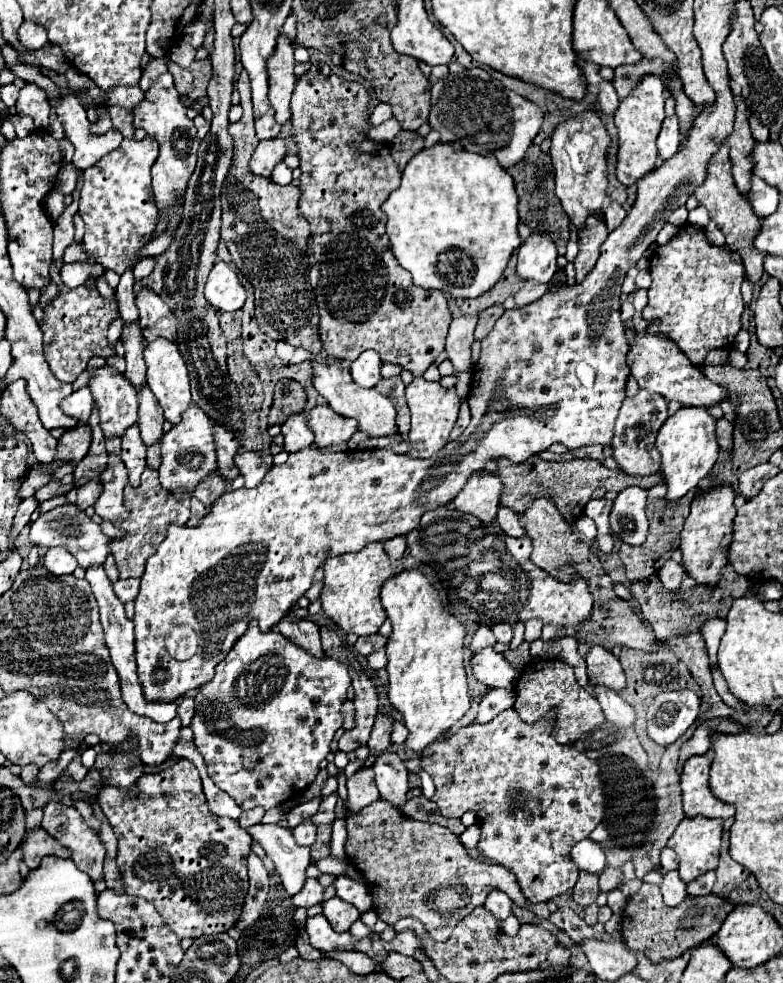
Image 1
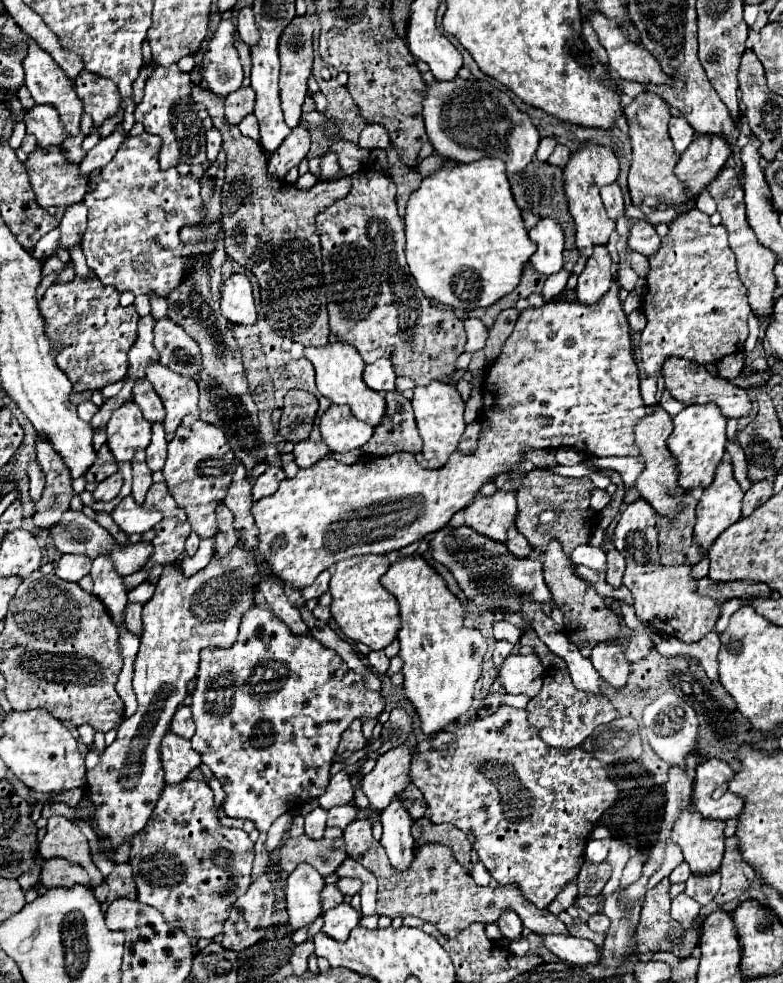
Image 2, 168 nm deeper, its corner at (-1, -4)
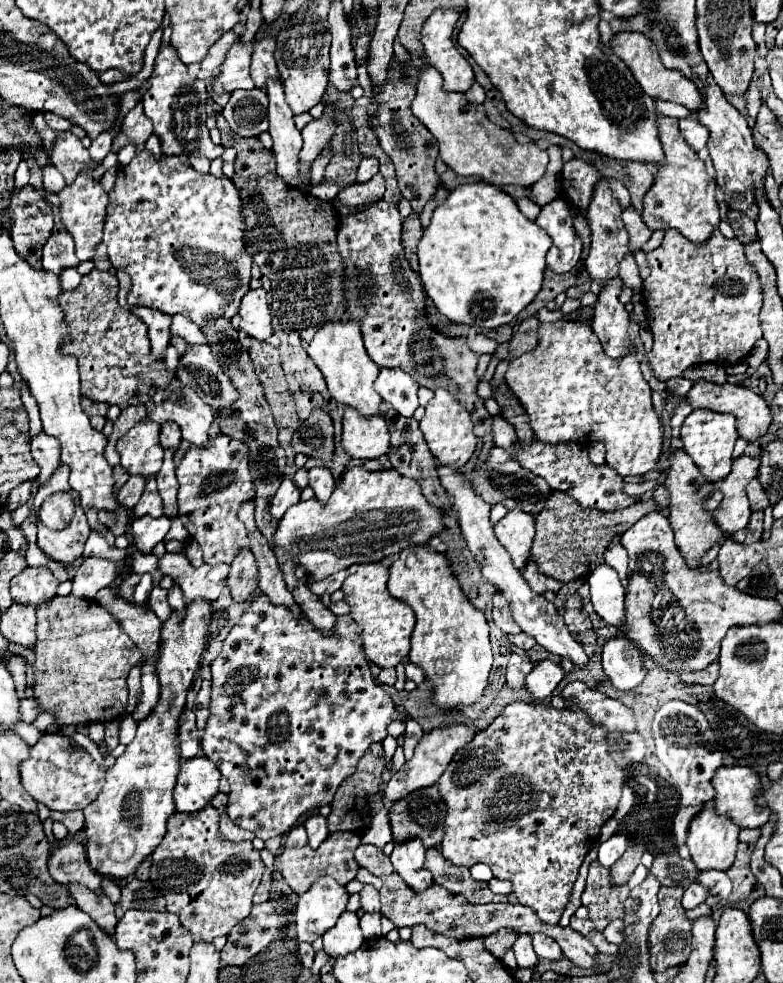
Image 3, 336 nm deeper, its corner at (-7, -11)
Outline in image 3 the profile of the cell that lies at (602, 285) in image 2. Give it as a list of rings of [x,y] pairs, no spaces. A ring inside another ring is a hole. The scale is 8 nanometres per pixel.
[[[620,277],[608,279],[598,295],[598,301],[594,305],[594,317],[592,317],[594,333],[600,337],[604,351],[614,359],[626,355],[628,347],[632,345],[628,337],[630,317],[618,299],[622,289],[624,285]]]

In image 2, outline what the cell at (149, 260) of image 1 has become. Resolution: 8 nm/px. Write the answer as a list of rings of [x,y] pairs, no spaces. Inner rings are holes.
[[[150,296],[150,300],[152,300],[152,316],[156,320],[166,318],[168,316],[168,302],[164,298],[156,298],[156,296]]]

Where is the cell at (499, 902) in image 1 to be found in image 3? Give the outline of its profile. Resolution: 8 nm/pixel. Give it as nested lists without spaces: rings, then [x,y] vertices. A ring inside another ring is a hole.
[[[516,935],[516,941],[514,941],[514,947],[512,947],[514,955],[516,955],[516,961],[518,961],[518,967],[534,967],[538,963],[538,957],[532,949],[532,935]]]

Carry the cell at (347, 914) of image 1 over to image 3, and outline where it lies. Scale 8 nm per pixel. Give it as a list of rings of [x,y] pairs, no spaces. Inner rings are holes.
[[[344,911],[336,921],[336,925],[322,935],[322,939],[324,939],[324,951],[332,957],[356,951],[364,941],[364,935],[358,925],[358,915]]]

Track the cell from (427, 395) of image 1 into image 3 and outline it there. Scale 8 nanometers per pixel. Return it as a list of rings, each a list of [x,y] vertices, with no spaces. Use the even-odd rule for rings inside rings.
[[[446,389],[434,391],[434,397],[426,405],[426,415],[420,421],[420,429],[424,433],[424,439],[426,439],[432,455],[444,467],[460,469],[472,457],[472,453],[476,449],[476,435],[472,433],[470,413]]]

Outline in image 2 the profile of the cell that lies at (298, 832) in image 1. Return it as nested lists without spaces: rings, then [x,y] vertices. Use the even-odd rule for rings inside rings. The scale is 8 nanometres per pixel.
[[[314,808],[310,814],[306,814],[306,836],[310,838],[322,838],[324,828],[326,828],[326,810],[324,808]]]

